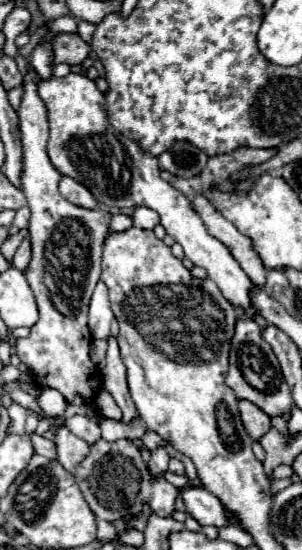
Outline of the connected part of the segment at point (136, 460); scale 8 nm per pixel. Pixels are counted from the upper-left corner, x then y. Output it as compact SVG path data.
M98 440L90 448L90 456L86 456L74 470L74 476L90 510L96 514L98 520L106 522L116 522L126 514L140 514L144 504L158 516L172 516L174 502L178 498L176 486L172 486L164 478L152 478L148 474L140 450L128 440Z

